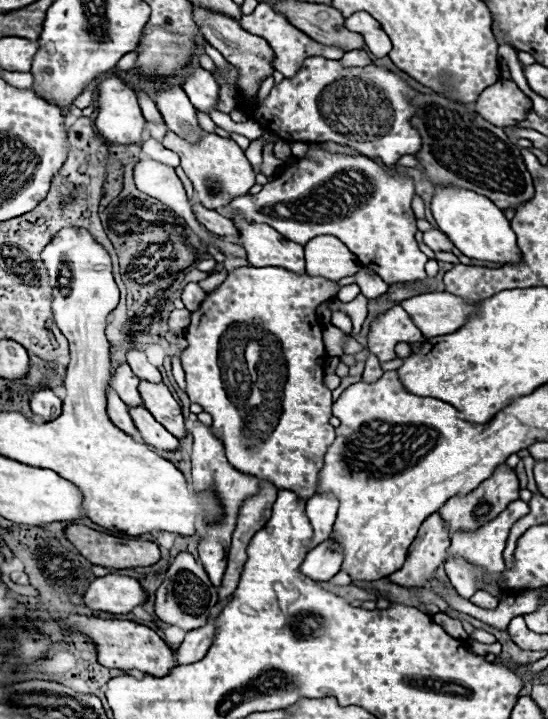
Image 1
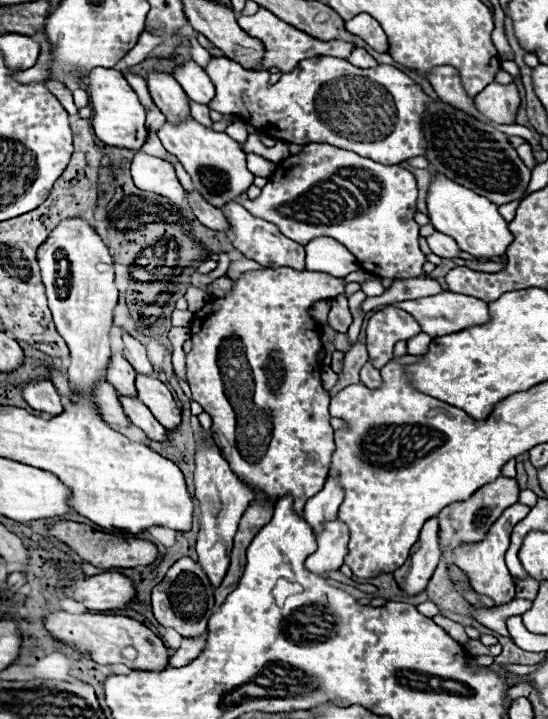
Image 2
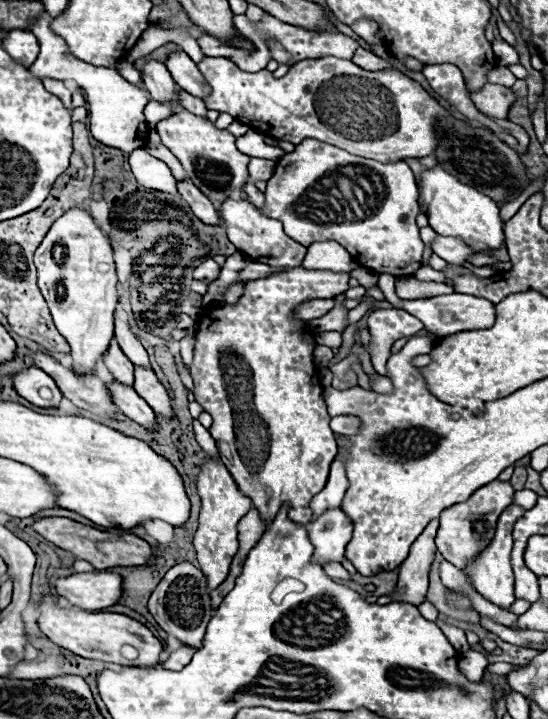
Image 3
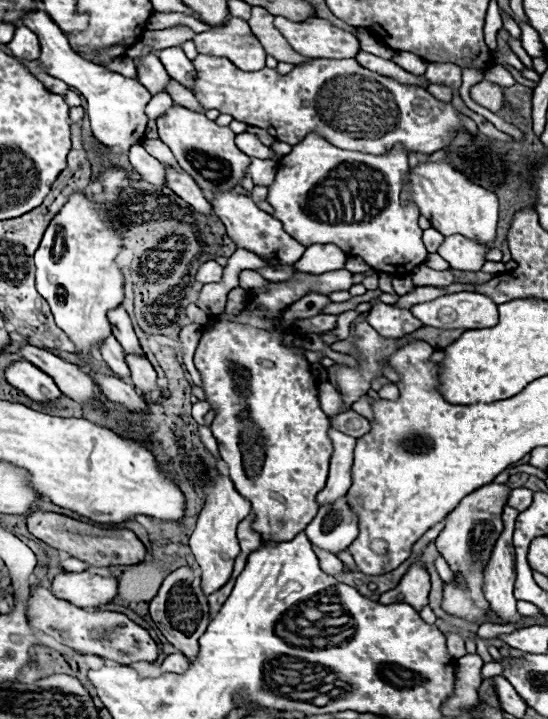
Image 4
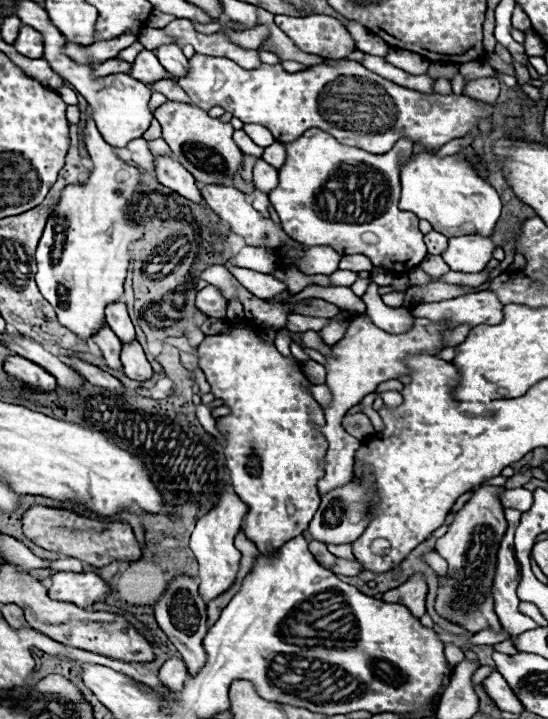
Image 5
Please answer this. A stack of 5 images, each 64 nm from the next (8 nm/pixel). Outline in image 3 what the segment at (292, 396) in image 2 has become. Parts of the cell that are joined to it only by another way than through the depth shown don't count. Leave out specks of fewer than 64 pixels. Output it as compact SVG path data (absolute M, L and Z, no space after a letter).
M290 268L270 278L248 280L238 304L224 304L218 310L206 310L198 318L190 372L194 380L194 398L212 414L214 424L210 426L210 434L218 444L220 458L228 466L238 488L252 498L254 508L260 510L266 528L278 514L280 506L288 506L288 518L300 522L300 526L306 526L312 520L310 500L324 488L330 464L338 452L334 432L328 426L330 416L322 398L322 386L312 362L316 342L304 328L304 322L292 318L292 312L300 302L310 298L334 298L346 292L350 288L348 280L350 274L324 274L318 270Z

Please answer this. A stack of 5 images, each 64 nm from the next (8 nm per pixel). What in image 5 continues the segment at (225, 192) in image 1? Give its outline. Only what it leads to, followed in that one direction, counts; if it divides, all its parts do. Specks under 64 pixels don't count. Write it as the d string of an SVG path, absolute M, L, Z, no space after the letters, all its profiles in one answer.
M168 100L160 108L156 108L154 118L162 124L162 138L172 148L172 154L184 164L186 170L192 172L196 182L228 184L230 178L234 178L238 166L242 164L242 152L232 140L234 128L230 122L210 118L206 110L176 100Z

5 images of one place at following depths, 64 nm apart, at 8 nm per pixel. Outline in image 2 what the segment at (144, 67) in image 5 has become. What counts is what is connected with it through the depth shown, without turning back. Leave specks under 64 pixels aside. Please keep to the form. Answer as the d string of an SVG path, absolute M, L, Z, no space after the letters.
M150 68L146 82L154 104L166 114L168 122L178 124L190 116L188 96L168 72L162 72L160 68Z

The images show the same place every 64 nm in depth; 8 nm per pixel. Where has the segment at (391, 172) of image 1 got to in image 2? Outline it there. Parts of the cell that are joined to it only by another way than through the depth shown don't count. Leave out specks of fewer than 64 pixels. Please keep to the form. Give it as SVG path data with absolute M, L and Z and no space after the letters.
M310 142L304 144L298 154L290 154L282 162L278 162L276 170L268 178L268 184L262 188L262 194L256 200L242 200L242 206L256 214L258 218L264 218L268 222L274 222L280 232L294 242L306 244L308 240L320 238L320 236L332 236L340 244L344 244L358 260L358 264L380 276L380 278L418 278L422 274L424 254L418 244L418 224L414 222L416 214L416 180L410 170L402 168L400 164L378 164L370 158L362 158L358 154L346 152L342 148Z

